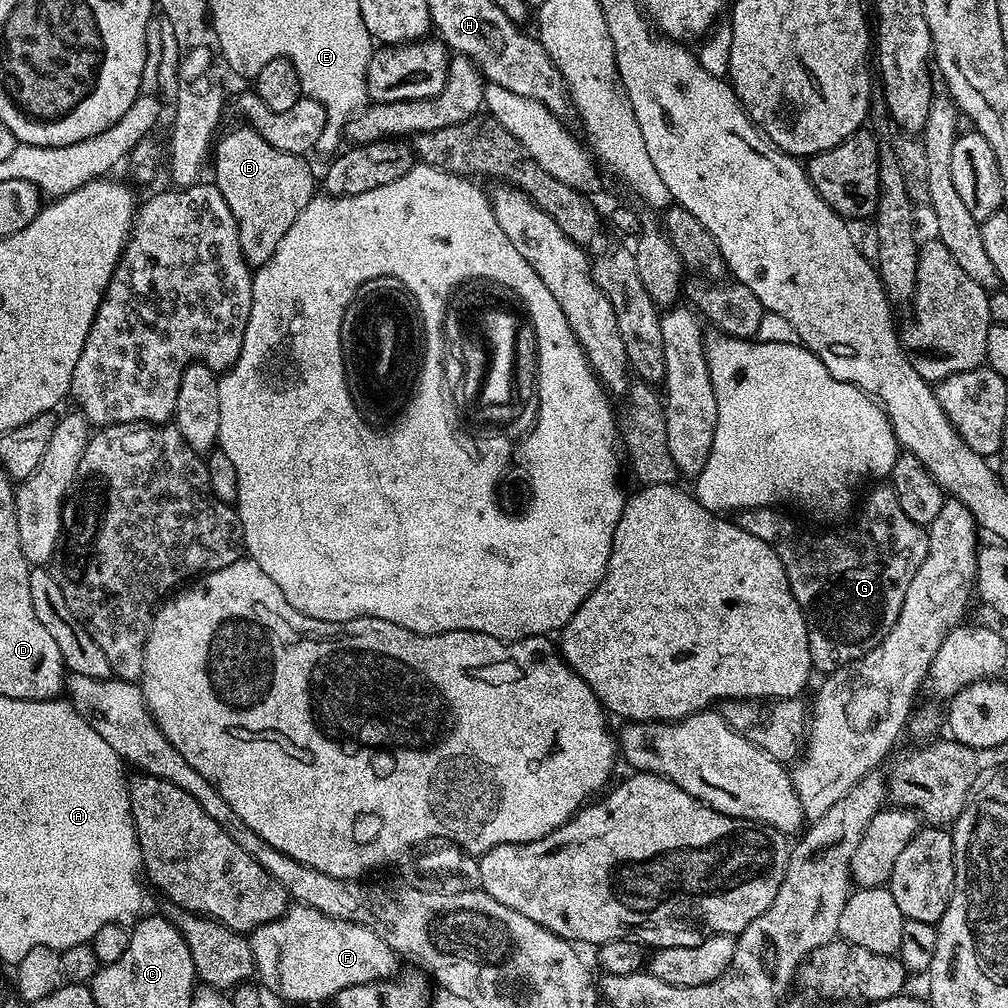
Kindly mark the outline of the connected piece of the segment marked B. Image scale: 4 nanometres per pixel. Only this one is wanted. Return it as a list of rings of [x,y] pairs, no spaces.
[[[251,126],[243,127],[230,129],[215,143],[214,183],[236,219],[242,254],[249,265],[263,266],[278,250],[278,242],[286,238],[286,230],[294,226],[298,214],[317,195],[318,180],[312,177],[305,157],[278,150]]]

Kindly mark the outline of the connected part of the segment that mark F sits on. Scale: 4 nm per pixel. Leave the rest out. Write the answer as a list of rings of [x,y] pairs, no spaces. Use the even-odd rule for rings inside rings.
[[[293,903],[287,912],[274,922],[266,922],[250,933],[250,943],[254,962],[255,975],[260,976],[259,983],[269,988],[276,996],[284,1000],[293,1000],[296,1004],[316,1004],[319,1000],[331,1001],[342,990],[352,988],[356,984],[374,984],[387,981],[387,976],[395,977],[397,953],[392,951],[374,930],[349,920],[330,918],[318,910],[305,904]]]

